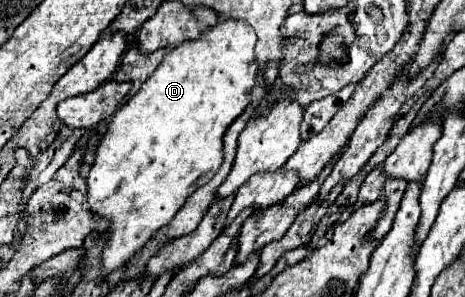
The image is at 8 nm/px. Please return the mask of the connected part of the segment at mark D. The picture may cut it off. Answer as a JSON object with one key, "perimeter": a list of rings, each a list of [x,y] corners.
{"perimeter":[[[223,20],[223,22],[217,22],[213,28],[207,28],[197,40],[187,40],[183,44],[179,44],[177,48],[173,48],[171,52],[167,52],[165,60],[159,64],[159,68],[143,82],[141,90],[131,96],[117,112],[115,116],[111,118],[111,124],[109,124],[109,130],[105,132],[99,148],[97,148],[97,156],[95,156],[95,162],[91,166],[91,172],[87,176],[87,184],[89,184],[89,206],[93,210],[95,216],[101,216],[101,218],[107,218],[111,220],[111,238],[103,250],[103,270],[101,270],[101,276],[99,278],[105,278],[109,272],[113,272],[115,268],[123,266],[135,252],[139,252],[145,242],[153,236],[153,232],[157,232],[159,228],[163,228],[165,224],[169,224],[173,220],[173,216],[177,214],[177,210],[185,204],[185,200],[197,190],[201,188],[203,184],[207,184],[215,172],[219,170],[221,162],[223,162],[223,134],[225,130],[229,128],[229,124],[239,118],[243,114],[243,110],[251,104],[249,96],[251,96],[251,90],[257,82],[257,74],[259,74],[259,66],[257,66],[257,60],[255,60],[255,42],[257,42],[257,36],[255,32],[251,30],[251,26],[243,20]]]}

